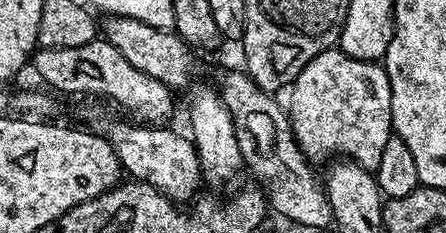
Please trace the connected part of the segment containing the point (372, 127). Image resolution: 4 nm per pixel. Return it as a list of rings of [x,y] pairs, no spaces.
[[[333,48],[314,56],[302,72],[292,81],[286,113],[292,124],[292,135],[309,159],[347,156],[362,168],[375,172],[382,160],[386,140],[394,137],[392,109],[390,108],[390,80],[380,62],[354,60],[339,48]]]

